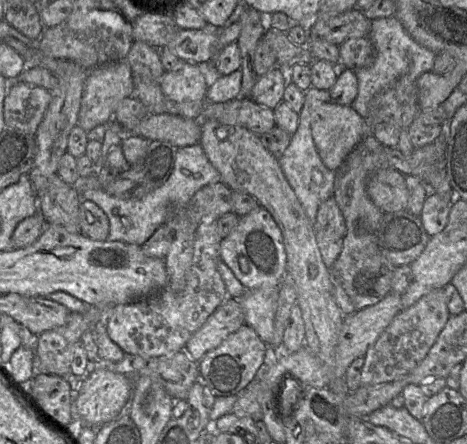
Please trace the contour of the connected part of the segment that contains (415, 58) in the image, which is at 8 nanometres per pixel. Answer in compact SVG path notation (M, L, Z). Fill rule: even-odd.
M395 16L371 20L368 38L375 49L375 59L370 66L354 69L358 80L358 94L351 104L365 119L368 116L368 104L376 93L393 85L404 75L419 77L422 73L432 72L436 56L434 52L418 44Z

